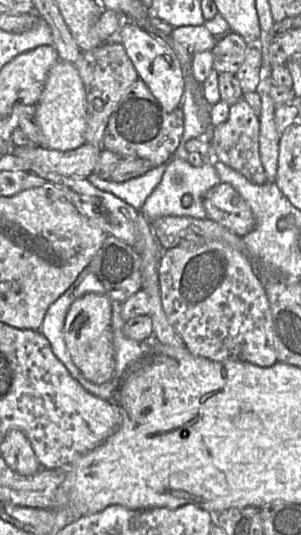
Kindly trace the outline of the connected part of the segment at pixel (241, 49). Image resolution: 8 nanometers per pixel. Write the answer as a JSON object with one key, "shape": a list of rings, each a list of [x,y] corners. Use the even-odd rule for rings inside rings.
{"shape":[[[228,31],[216,42],[211,50],[213,53],[213,69],[217,73],[235,74],[243,64],[250,44],[238,33]]]}

